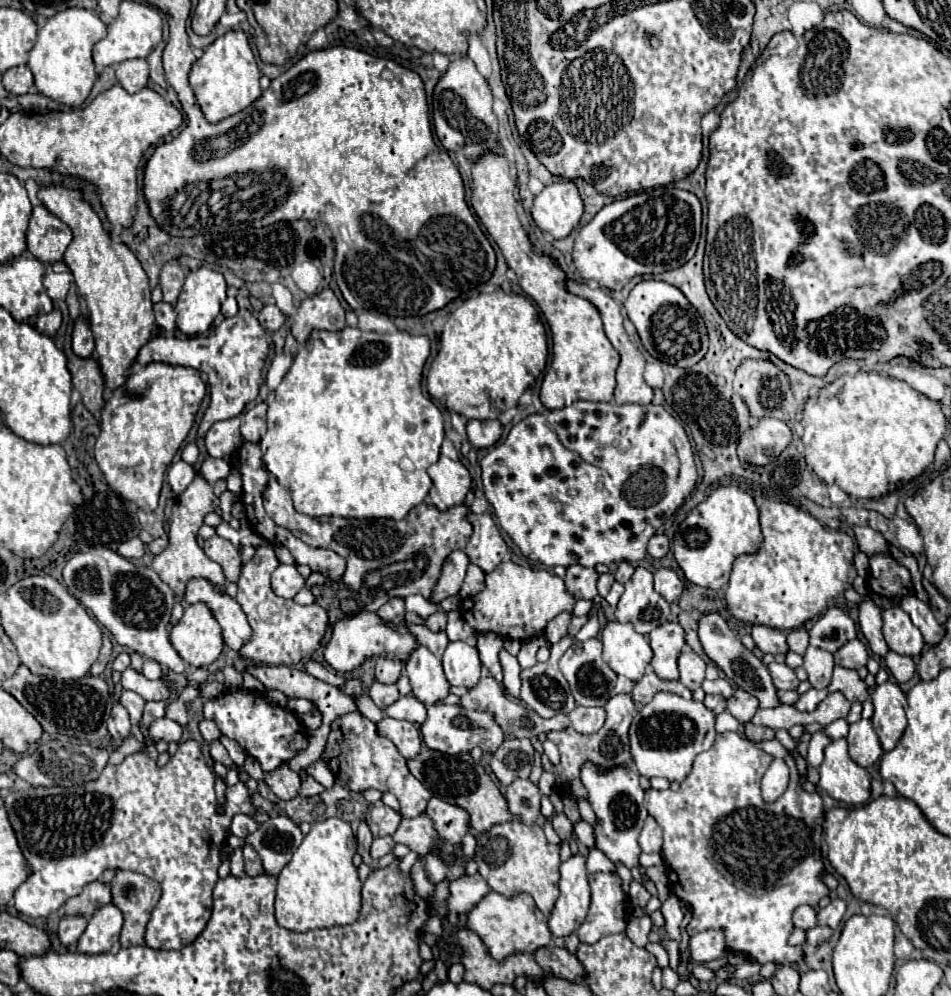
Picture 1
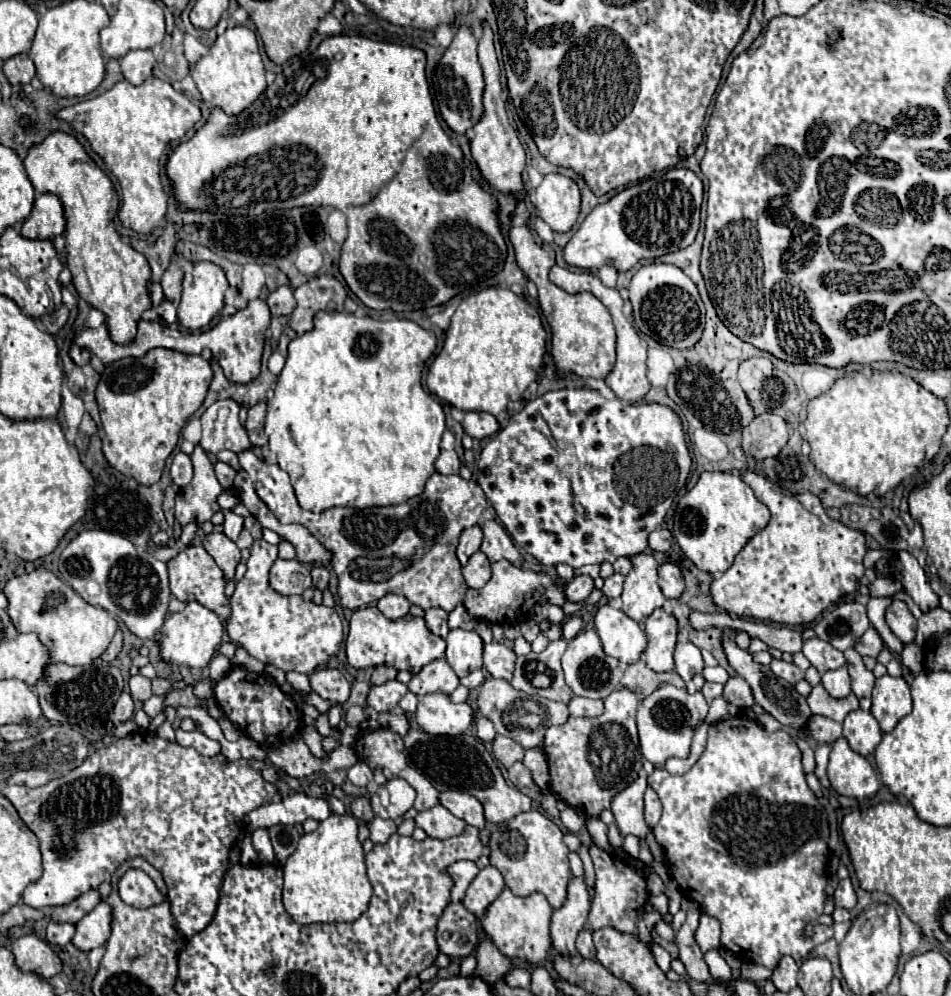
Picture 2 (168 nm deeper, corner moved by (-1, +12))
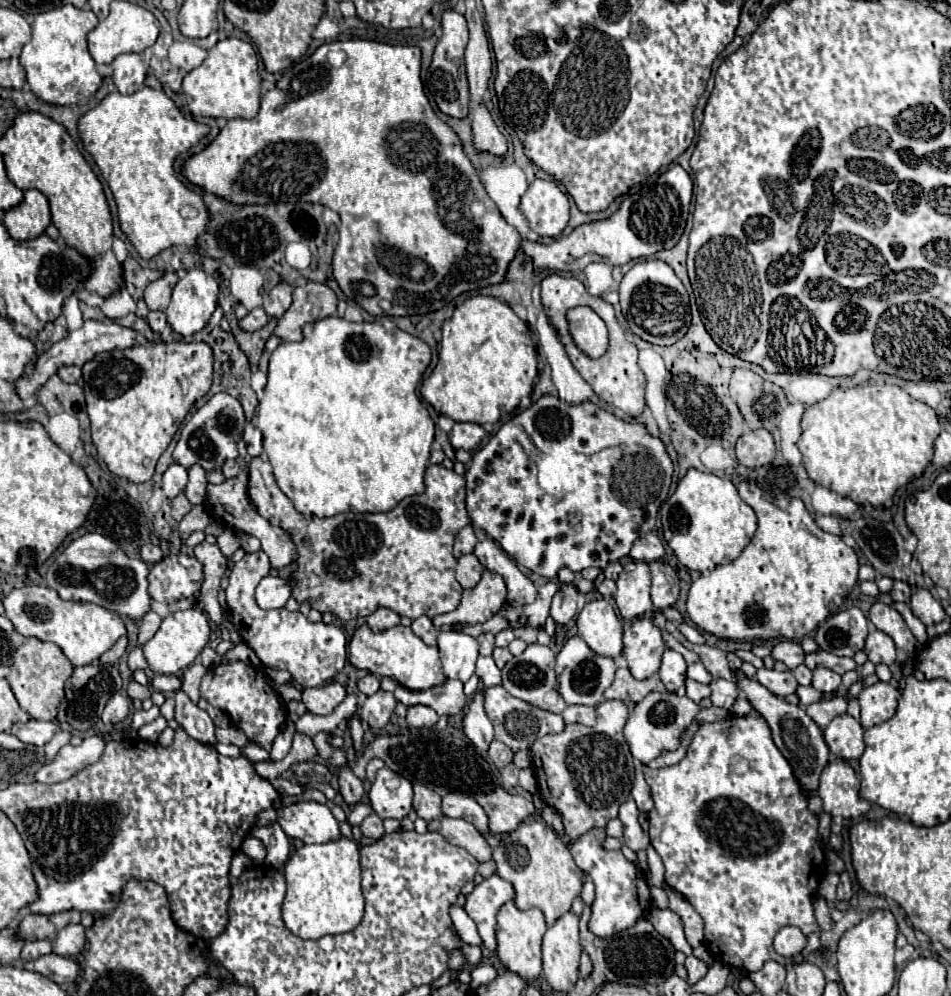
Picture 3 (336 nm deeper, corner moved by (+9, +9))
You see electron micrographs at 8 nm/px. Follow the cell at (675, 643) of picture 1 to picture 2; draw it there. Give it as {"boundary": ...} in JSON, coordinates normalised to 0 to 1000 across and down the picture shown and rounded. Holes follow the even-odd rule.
{"boundary":[[[691,610],[678,622],[678,637],[682,643],[678,651],[680,669],[689,675],[706,675],[710,669],[708,653],[712,645],[712,622],[697,610]]]}

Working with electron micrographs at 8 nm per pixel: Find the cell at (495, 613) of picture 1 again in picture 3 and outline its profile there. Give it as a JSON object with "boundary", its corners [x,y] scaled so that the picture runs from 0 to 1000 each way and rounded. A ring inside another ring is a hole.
{"boundary":[[[508,573],[506,583],[497,591],[489,591],[478,613],[460,617],[455,626],[460,630],[478,628],[478,626],[510,626],[516,621],[533,603],[533,589],[525,575]]]}

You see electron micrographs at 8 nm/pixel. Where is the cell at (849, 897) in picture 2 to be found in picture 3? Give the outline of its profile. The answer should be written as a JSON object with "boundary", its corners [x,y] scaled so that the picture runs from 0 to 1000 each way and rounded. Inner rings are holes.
{"boundary":[[[886,874],[882,879],[882,889],[880,889],[880,905],[893,905],[897,901],[897,893],[895,893],[895,883],[893,879]]]}

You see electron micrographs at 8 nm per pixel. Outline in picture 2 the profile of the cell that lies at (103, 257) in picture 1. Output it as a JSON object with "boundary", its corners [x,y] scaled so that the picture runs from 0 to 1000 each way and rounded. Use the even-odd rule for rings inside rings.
{"boundary":[[[54,133],[43,145],[28,151],[24,161],[28,179],[39,193],[58,195],[68,211],[68,243],[70,269],[77,275],[77,285],[87,301],[110,313],[117,339],[123,345],[136,345],[144,335],[144,323],[150,311],[159,309],[157,281],[159,269],[150,255],[129,245],[119,219],[125,211],[125,197],[115,177],[96,161],[79,137]]]}

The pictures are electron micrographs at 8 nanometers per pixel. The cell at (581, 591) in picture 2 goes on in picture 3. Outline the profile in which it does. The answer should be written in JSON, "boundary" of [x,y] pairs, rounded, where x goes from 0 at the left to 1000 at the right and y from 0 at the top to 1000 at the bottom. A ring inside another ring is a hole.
{"boundary":[[[592,587],[584,599],[581,599],[581,605],[579,605],[579,619],[584,621],[584,626],[598,626],[605,615],[607,615],[607,591],[605,587]]]}

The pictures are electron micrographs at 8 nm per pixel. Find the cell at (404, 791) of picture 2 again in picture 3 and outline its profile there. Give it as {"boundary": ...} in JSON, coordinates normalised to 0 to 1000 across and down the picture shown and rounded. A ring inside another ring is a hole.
{"boundary":[[[401,772],[390,788],[388,804],[401,822],[424,822],[432,814],[434,790],[411,772]]]}

